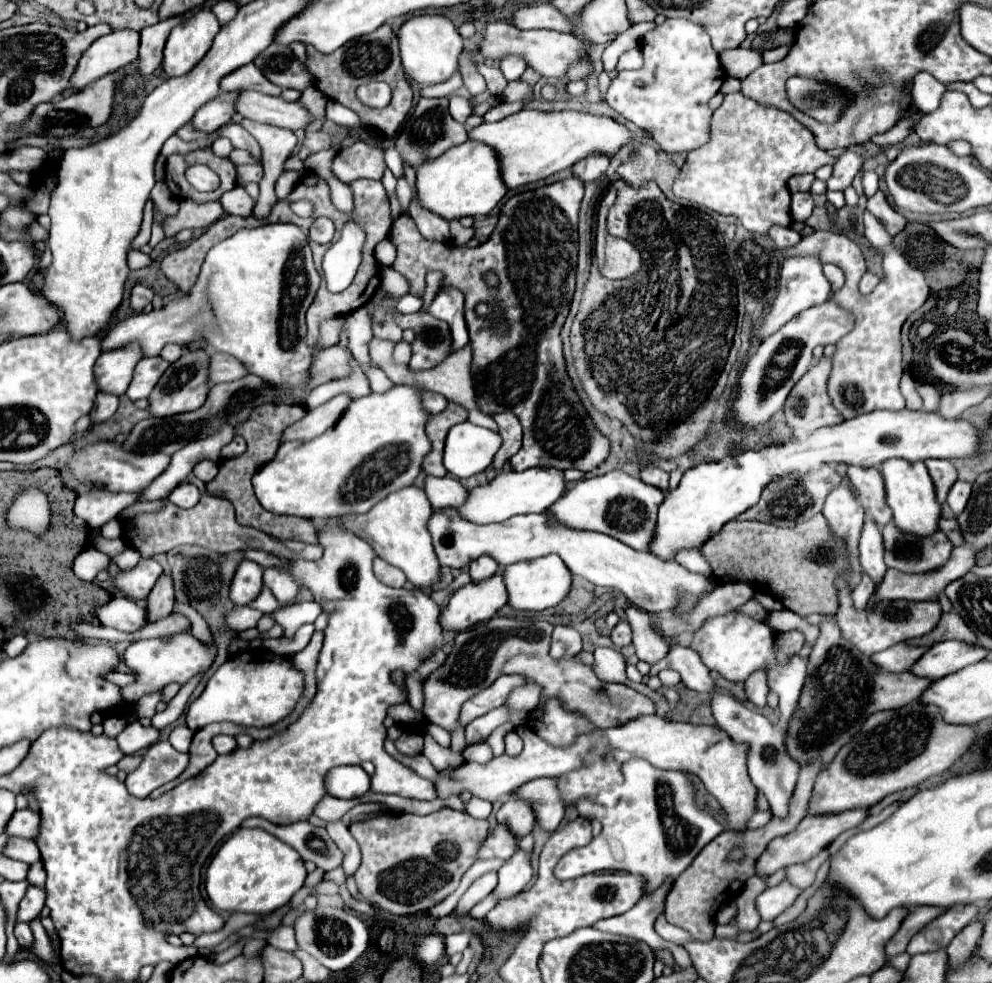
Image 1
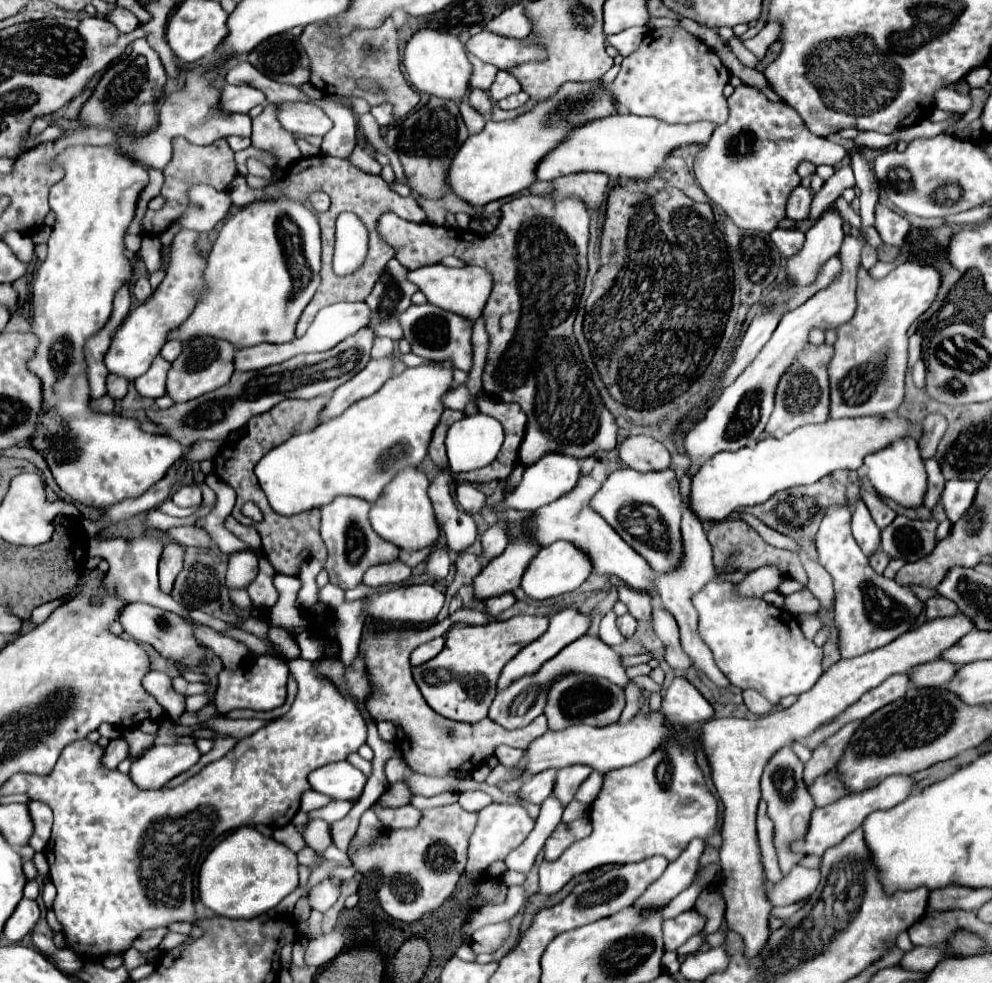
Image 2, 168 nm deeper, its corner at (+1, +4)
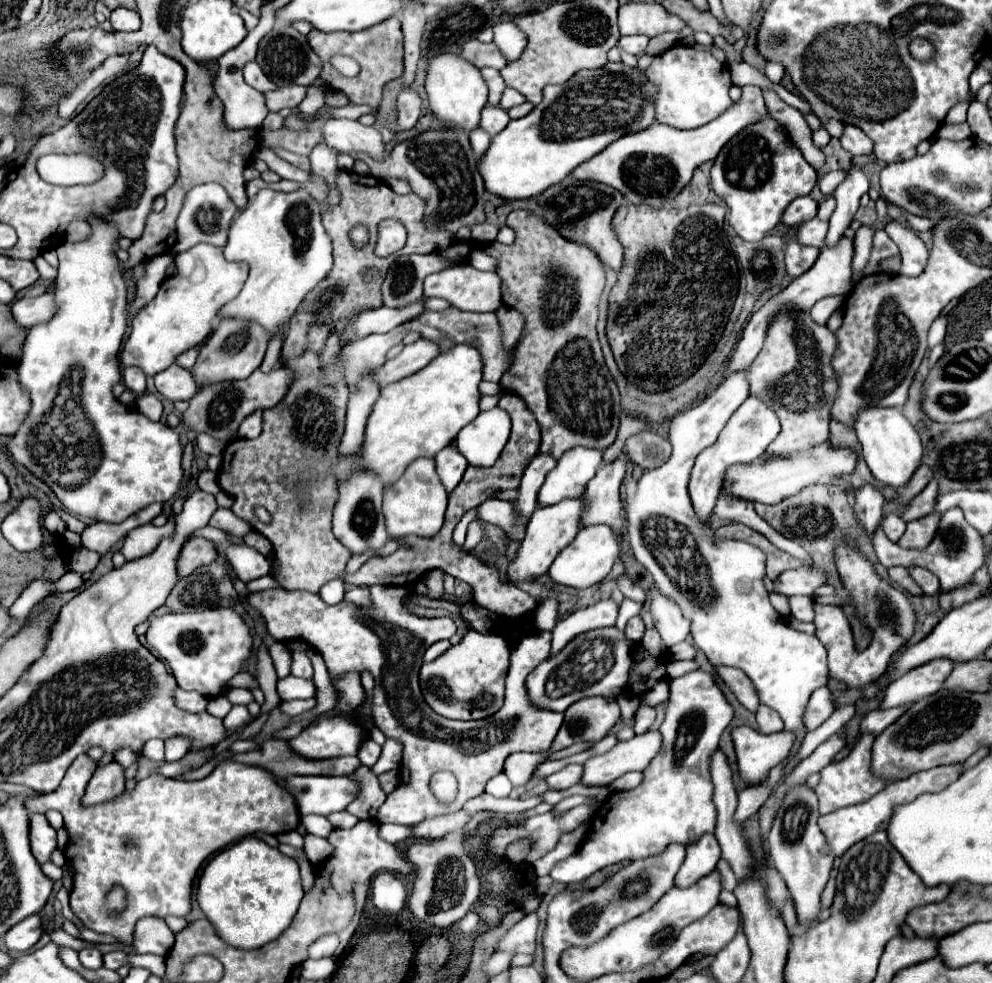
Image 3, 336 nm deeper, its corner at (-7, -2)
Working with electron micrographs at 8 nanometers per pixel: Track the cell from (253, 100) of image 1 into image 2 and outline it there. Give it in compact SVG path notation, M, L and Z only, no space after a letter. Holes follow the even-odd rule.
M279 102L275 108L277 122L293 134L325 136L333 126L327 114L313 102Z

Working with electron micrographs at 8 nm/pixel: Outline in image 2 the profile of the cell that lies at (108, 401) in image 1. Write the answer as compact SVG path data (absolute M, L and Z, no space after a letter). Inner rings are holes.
M109 374L107 376L107 396L113 400L121 400L127 394L127 384L129 384L129 380Z

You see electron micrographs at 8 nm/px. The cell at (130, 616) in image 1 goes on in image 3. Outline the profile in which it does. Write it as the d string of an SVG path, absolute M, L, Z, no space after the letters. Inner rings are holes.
M211 608L203 612L151 618L147 642L161 654L163 660L167 660L179 688L201 692L205 698L217 698L227 688L227 682L241 672L243 662L253 650L251 630L233 608Z

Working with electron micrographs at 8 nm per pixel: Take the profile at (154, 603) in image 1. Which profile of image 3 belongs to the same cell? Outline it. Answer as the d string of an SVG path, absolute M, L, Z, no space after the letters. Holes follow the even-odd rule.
M191 538L183 550L181 550L181 558L177 562L177 568L179 568L179 576L189 576L191 572L195 572L199 566L203 564L211 564L213 560L217 560L219 552L215 548L215 544L211 540L205 540L205 538Z

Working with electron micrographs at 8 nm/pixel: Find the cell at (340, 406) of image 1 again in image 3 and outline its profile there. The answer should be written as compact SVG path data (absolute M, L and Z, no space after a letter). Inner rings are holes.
M419 338L417 342L405 346L405 350L385 362L385 368L381 368L381 386L389 382L397 382L409 374L415 374L417 370L425 368L433 358L441 354L439 346L427 338Z

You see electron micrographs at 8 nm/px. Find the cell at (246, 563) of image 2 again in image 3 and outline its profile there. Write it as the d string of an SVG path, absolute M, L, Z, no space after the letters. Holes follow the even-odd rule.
M245 542L227 546L225 558L243 582L251 582L255 578L261 578L261 576L269 574L269 568L271 568L271 562L263 554L259 554L255 548L247 546Z

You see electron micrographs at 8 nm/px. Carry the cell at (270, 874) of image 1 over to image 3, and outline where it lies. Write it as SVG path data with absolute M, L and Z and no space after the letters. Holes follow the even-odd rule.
M245 838L219 852L203 868L197 886L197 904L213 924L217 936L233 948L255 950L271 940L277 940L293 922L303 898L303 886L299 878L299 864L293 858L283 856L277 848L267 846L257 838Z

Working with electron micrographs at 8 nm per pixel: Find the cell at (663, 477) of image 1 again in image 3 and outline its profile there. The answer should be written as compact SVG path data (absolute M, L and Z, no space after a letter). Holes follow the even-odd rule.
M647 430L647 432L637 432L637 434L629 436L623 452L633 464L637 464L645 470L651 470L651 468L661 466L669 458L671 444L669 444L669 440L661 438L659 434Z

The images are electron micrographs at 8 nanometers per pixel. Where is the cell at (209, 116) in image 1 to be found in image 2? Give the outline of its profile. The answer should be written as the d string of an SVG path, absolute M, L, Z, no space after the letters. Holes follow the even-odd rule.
M227 84L221 90L219 110L223 110L223 112L229 112L229 114L247 114L257 104L265 104L265 94L261 94L261 90L251 88L247 84L241 84L241 86Z

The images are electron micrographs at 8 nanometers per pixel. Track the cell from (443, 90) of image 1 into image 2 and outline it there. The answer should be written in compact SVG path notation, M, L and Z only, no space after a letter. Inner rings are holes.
M467 54L471 66L473 66L473 74L471 74L471 80L469 80L469 86L471 88L481 88L481 90L489 90L489 86L493 84L495 80L495 74L497 74L497 68L487 64L487 62L481 62L477 56L473 54Z

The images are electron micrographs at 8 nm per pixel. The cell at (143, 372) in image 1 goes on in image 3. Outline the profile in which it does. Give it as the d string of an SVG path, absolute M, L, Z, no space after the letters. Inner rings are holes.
M171 364L167 370L159 372L155 376L155 386L159 394L163 394L169 400L191 400L197 394L197 382L193 374L177 364Z

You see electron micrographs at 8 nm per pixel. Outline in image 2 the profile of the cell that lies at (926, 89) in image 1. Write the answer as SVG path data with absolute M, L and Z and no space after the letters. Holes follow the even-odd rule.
M939 88L933 94L933 106L949 112L967 112L971 106L971 96L961 96L951 88Z

